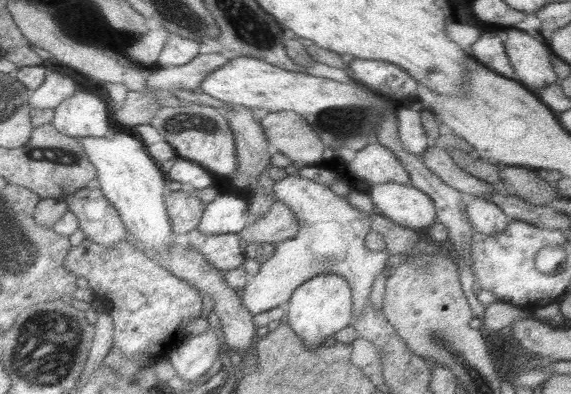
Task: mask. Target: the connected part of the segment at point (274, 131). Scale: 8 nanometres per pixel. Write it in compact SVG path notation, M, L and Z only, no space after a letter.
M268 113L262 119L262 129L276 151L286 155L290 161L310 167L322 165L322 151L326 145L310 123L306 123L306 119L298 113Z

